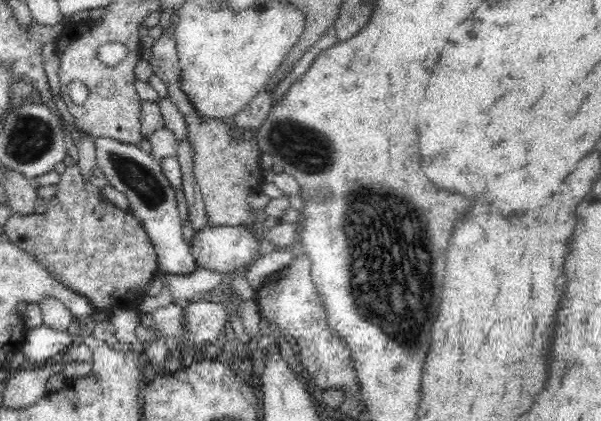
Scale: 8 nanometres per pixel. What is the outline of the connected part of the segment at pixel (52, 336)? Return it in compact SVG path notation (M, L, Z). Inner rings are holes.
M43 325L27 329L19 348L24 355L26 365L38 365L46 363L48 359L70 346L73 338L69 332L58 332Z

